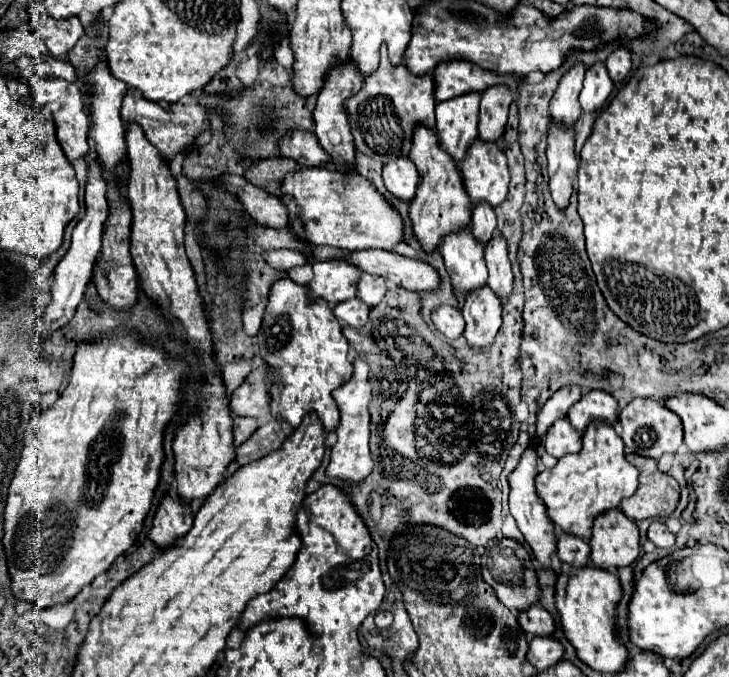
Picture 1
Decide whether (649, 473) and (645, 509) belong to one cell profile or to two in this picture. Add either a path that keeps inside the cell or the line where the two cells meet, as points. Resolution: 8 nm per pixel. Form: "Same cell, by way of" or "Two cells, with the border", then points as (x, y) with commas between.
Same cell, by way of (650, 491)

